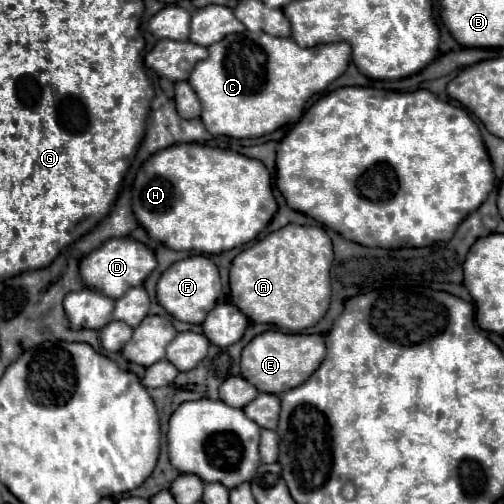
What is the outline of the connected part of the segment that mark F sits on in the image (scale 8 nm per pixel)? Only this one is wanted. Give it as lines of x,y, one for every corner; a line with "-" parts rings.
190,256
180,262
174,262
158,280
158,302
162,308
174,316
176,320
190,322
190,324
202,324
206,318
206,312
214,308
216,298
220,294
220,276
216,264
208,256

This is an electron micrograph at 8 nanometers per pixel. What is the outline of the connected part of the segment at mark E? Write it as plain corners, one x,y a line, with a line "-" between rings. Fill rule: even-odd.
268,330
252,338
250,344
242,350
240,370
258,392
280,396
282,392
304,384
318,370
318,364
322,364
324,358
326,344
322,334
284,334
280,330

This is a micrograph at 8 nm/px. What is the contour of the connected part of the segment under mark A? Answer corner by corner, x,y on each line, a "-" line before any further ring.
288,224
242,250
230,268
230,300
250,320
274,324
286,332
314,326
328,310
332,242
320,226

